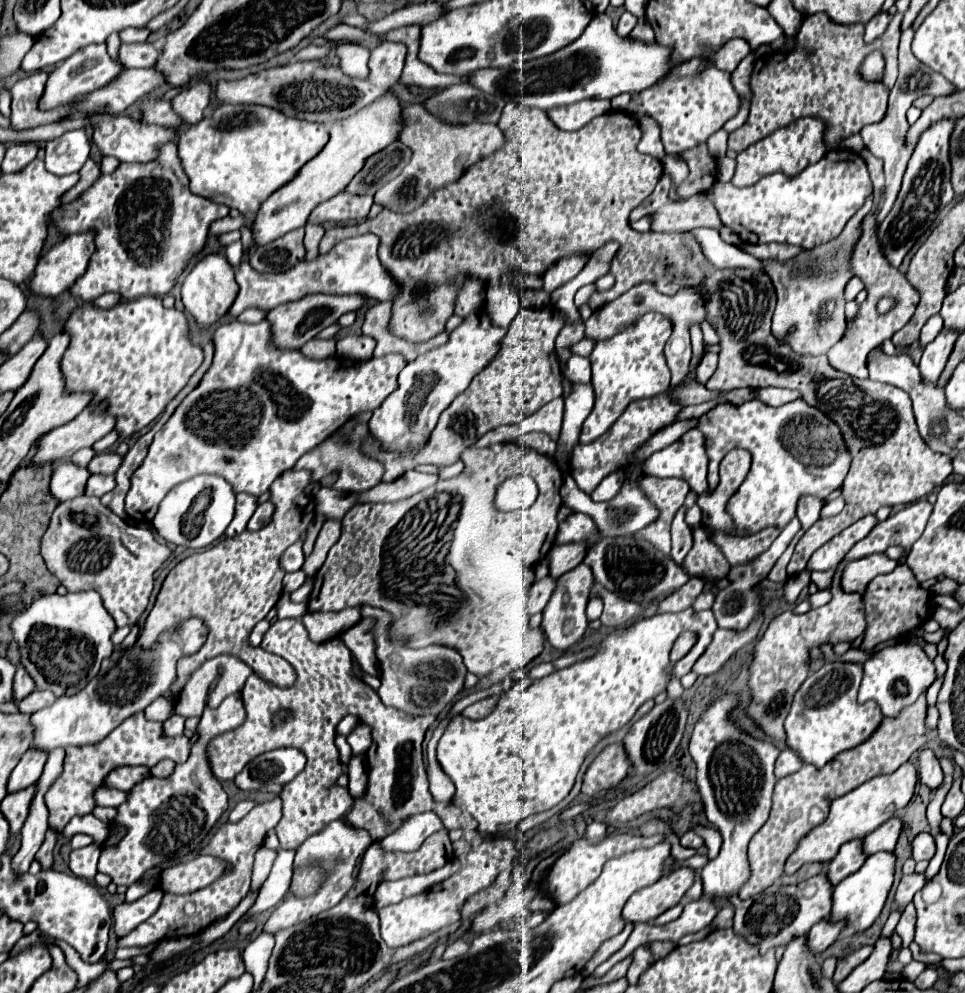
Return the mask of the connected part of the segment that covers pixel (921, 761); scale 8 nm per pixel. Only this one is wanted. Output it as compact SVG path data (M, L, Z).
M922 748L918 752L918 774L920 774L920 782L930 786L932 790L936 790L936 786L942 784L944 780L944 774L942 774L942 768L940 768L940 760L938 756L934 754L932 748Z

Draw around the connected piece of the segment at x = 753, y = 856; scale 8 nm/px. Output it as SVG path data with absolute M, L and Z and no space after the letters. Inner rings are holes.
M926 691L922 693L920 700L916 700L908 708L902 708L900 716L894 716L894 718L884 716L884 720L880 722L880 728L876 728L876 732L872 732L872 736L864 740L864 744L858 744L856 748L842 752L840 756L830 760L824 768L818 770L816 766L806 764L798 772L780 778L774 788L774 804L772 804L770 818L750 840L748 860L750 860L752 876L748 884L742 886L738 896L742 900L756 896L764 892L768 886L772 886L776 878L782 876L784 862L790 856L790 852L794 852L796 842L804 834L808 834L814 826L826 820L830 802L836 796L842 796L854 790L856 786L864 784L866 780L874 776L892 774L904 762L908 762L910 756L916 750L920 750L930 738L930 730L924 726L924 718L926 718Z

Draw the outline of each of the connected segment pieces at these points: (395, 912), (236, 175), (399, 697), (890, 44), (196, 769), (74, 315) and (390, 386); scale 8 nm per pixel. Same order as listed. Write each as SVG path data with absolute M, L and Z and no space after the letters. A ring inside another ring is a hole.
M486 838L478 848L470 850L468 856L464 858L460 870L456 874L452 874L450 878L446 878L440 884L434 884L432 888L404 898L398 904L386 906L378 910L380 916L380 924L382 924L382 938L390 948L400 948L406 946L414 940L420 940L444 926L450 926L454 922L460 920L460 910L462 904L476 892L488 888L490 884L494 884L494 880L498 878L498 874L506 868L512 866L512 860L518 858L516 852L516 844L510 838Z
M222 104L210 118L188 126L178 136L180 164L190 178L190 192L238 208L252 216L260 204L314 158L328 142L324 124L288 118L264 106Z
M364 606L362 618L374 618L376 620L374 642L376 642L376 658L380 664L380 680L382 680L382 684L378 688L378 696L382 698L382 702L386 706L394 706L406 714L434 714L434 716L438 716L454 700L454 696L460 692L460 690L456 690L456 680L464 678L464 672L462 672L462 676L458 676L460 670L456 670L456 652L450 648L442 648L442 646L428 646L428 648L414 650L414 648L406 648L404 644L396 644L396 642L392 644L386 636L388 614L384 610L380 612L380 608Z
M824 12L806 16L796 34L796 48L792 52L772 52L756 58L750 80L754 94L750 116L746 126L730 134L728 148L742 152L750 144L762 140L778 128L788 126L798 118L818 116L826 125L826 146L836 149L841 140L859 133L862 126L882 120L890 90L898 77L900 22L902 14L896 12L890 28L878 40L867 44L863 41L864 25L861 23L836 24L834 20L828 20ZM872 50L880 50L886 61L883 79L878 82L866 82L860 76L860 64Z
M240 694L228 696L216 710L202 714L196 730L198 740L192 744L190 756L184 764L176 764L174 772L166 778L148 776L128 792L126 802L118 806L118 814L112 822L116 828L124 828L126 834L116 846L102 847L97 865L99 872L109 875L117 886L130 886L152 866L160 866L164 862L176 864L200 848L202 840L208 838L220 816L228 810L228 796L222 784L212 776L206 748L218 734L240 726L244 716L246 712Z
M144 296L144 298L136 298L136 300L124 300L122 304L114 306L114 308L98 308L94 304L82 304L78 308L74 308L68 316L68 320L64 322L64 332L68 332L70 336L70 344L64 352L64 356L60 358L60 372L64 376L64 390L70 392L70 394L76 394L76 392L90 392L92 394L92 400L88 406L96 406L96 404L108 404L108 414L116 418L116 426L114 430L120 432L120 440L124 440L126 436L132 436L134 432L140 432L144 426L148 426L164 408L166 404L184 388L184 384L188 382L188 378L194 374L194 370L200 366L202 362L202 350L198 346L192 344L190 340L190 322L188 322L188 314L184 310L176 310L176 308L164 308L162 306L162 298L158 296Z
M226 320L214 330L212 344L212 366L154 436L148 456L132 474L130 490L126 494L126 512L138 522L150 522L152 516L156 516L160 500L164 500L164 496L176 484L198 474L224 476L236 492L246 492L252 496L264 494L282 472L290 470L302 454L326 440L334 430L344 426L346 420L358 412L372 412L378 408L396 388L396 378L406 366L400 354L356 362L340 356L312 360L302 356L298 350L280 350L270 344L270 324L266 320L258 324Z

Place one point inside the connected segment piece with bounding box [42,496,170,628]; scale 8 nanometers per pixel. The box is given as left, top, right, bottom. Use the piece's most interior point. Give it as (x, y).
(86, 547)

